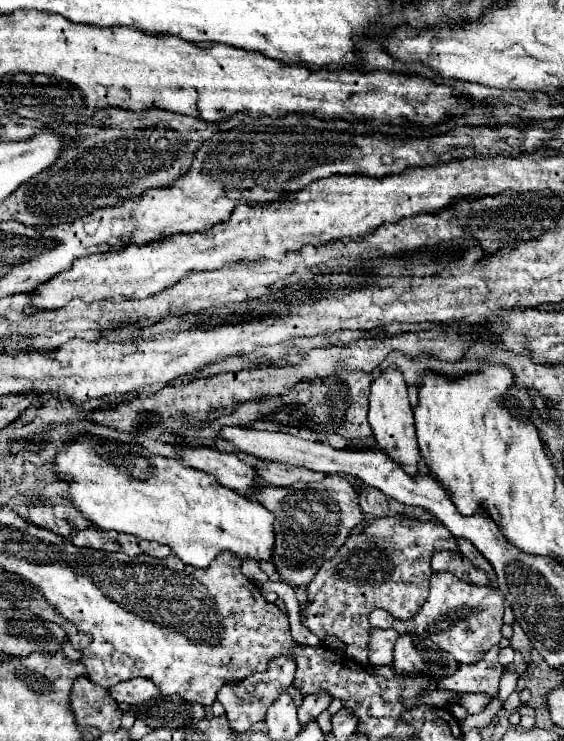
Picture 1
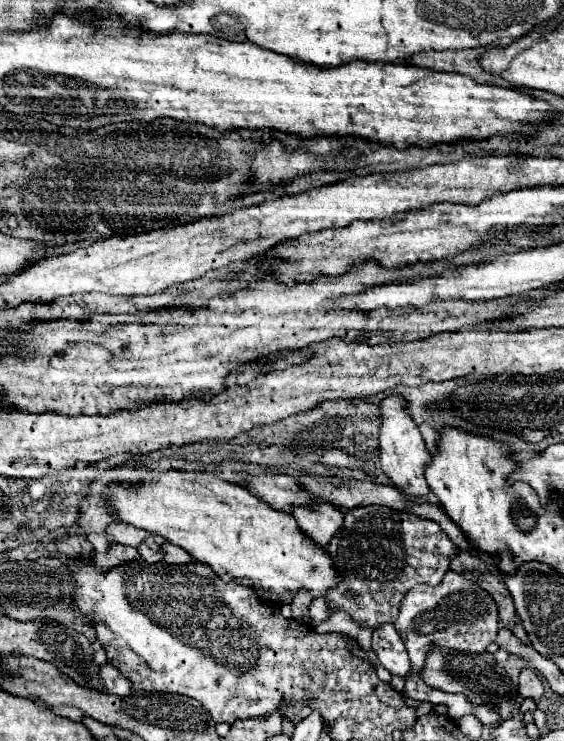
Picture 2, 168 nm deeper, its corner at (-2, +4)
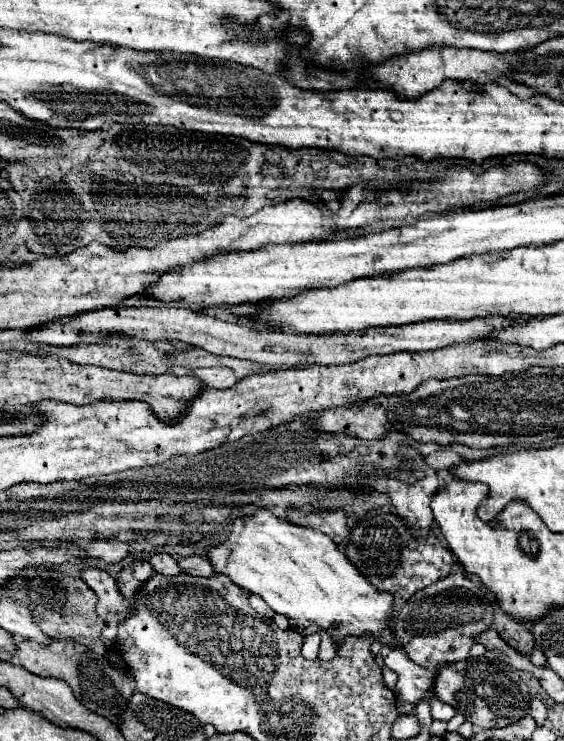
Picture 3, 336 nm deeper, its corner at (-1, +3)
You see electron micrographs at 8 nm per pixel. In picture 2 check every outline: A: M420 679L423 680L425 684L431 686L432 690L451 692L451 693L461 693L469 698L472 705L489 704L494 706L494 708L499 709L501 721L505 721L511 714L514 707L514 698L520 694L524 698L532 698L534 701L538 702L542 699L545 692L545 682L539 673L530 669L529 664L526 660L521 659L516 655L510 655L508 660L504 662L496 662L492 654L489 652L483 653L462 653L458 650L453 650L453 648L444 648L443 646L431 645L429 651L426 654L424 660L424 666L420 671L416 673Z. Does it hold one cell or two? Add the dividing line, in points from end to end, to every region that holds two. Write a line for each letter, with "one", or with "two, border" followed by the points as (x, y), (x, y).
A: two, border (528, 667), (524, 667), (519, 672), (517, 688), (519, 693)

